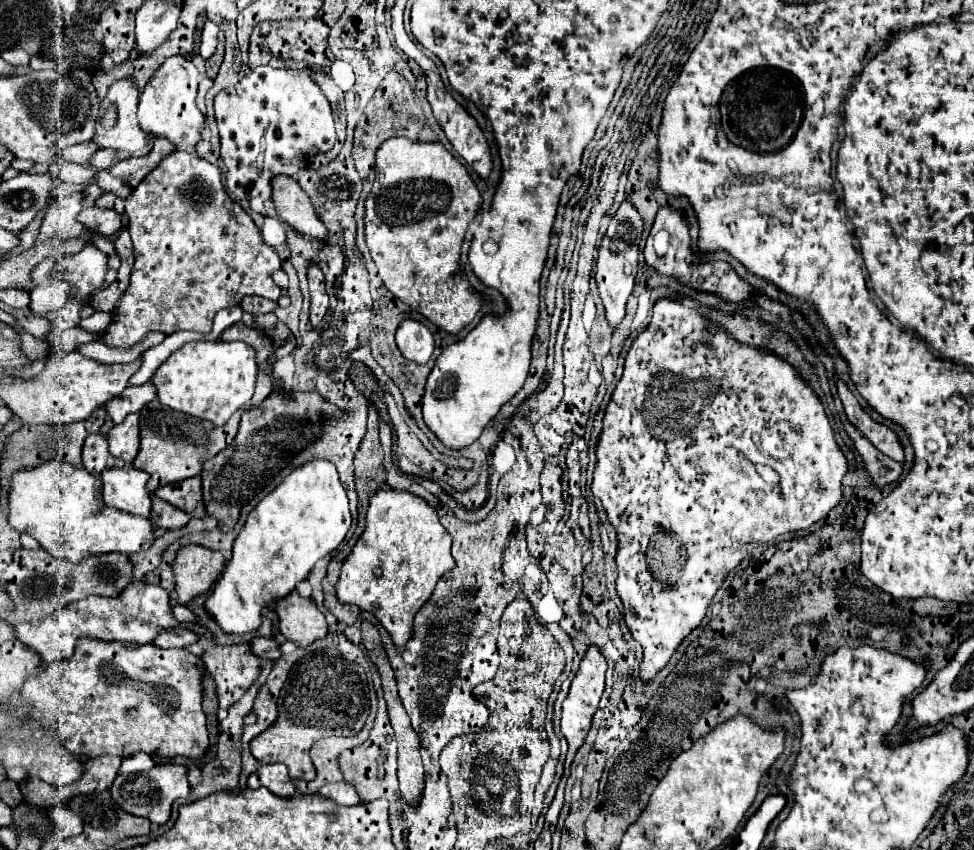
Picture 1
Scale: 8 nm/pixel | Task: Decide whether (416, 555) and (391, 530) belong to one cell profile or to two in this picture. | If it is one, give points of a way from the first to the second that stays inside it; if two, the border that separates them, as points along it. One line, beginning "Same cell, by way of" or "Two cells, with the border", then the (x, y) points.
Same cell, by way of (409, 534)

